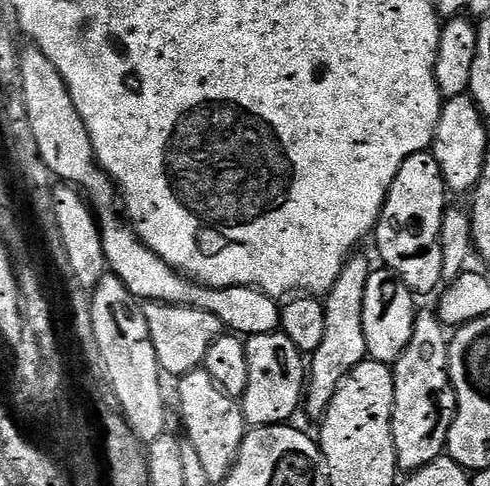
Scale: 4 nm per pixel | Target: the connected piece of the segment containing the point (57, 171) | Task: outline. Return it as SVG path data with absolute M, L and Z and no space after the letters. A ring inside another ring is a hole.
M29 43L26 49L24 46L20 50L20 65L23 103L36 146L39 147L39 155L58 182L76 187L84 200L89 202L101 229L106 266L125 284L127 291L131 291L142 302L204 306L206 290L159 259L159 255L148 249L134 233L132 224L123 220L119 208L119 190L113 178L97 164L95 147L91 147L91 135L87 135L87 123L83 123L83 115L79 115L75 99L71 99L71 91L63 75L59 75L55 63L51 63L51 59L47 59L47 55L43 55L36 44Z

